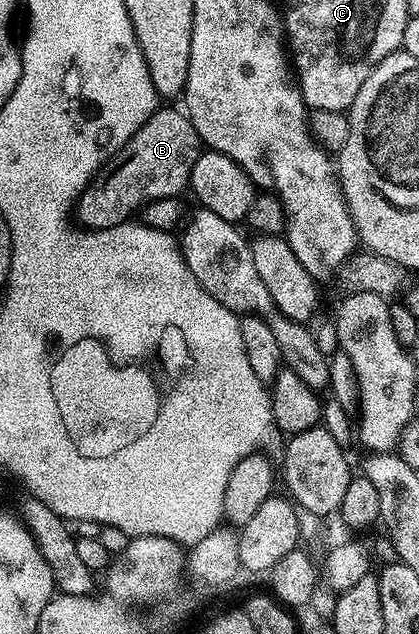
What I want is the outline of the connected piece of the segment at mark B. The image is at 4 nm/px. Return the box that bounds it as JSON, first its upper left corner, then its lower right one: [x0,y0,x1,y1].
[73,107,201,230]

